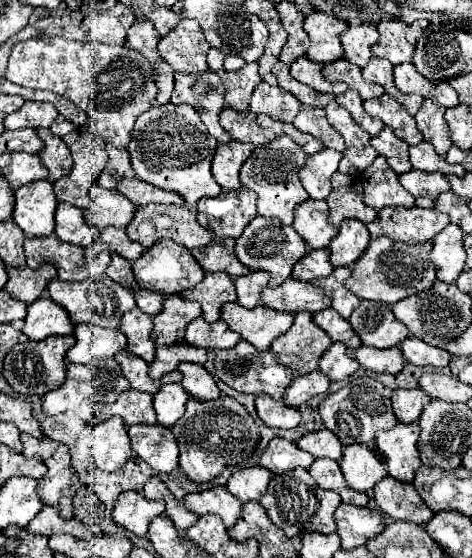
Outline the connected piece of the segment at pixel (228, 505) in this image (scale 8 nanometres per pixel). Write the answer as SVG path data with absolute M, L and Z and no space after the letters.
M210 487L204 491L188 493L184 497L184 505L196 515L220 515L226 527L232 527L242 511L242 503L238 503L238 499L226 487Z

